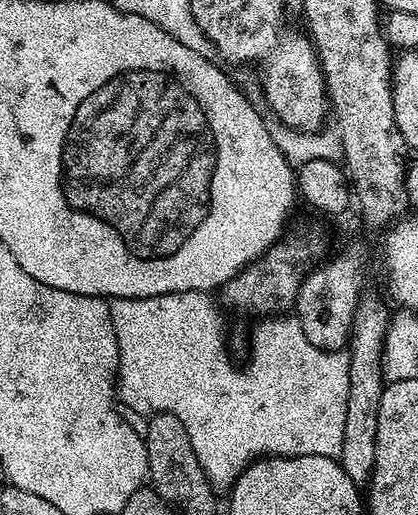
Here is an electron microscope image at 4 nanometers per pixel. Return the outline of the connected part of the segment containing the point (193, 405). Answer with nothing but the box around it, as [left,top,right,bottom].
[109,292,350,494]

